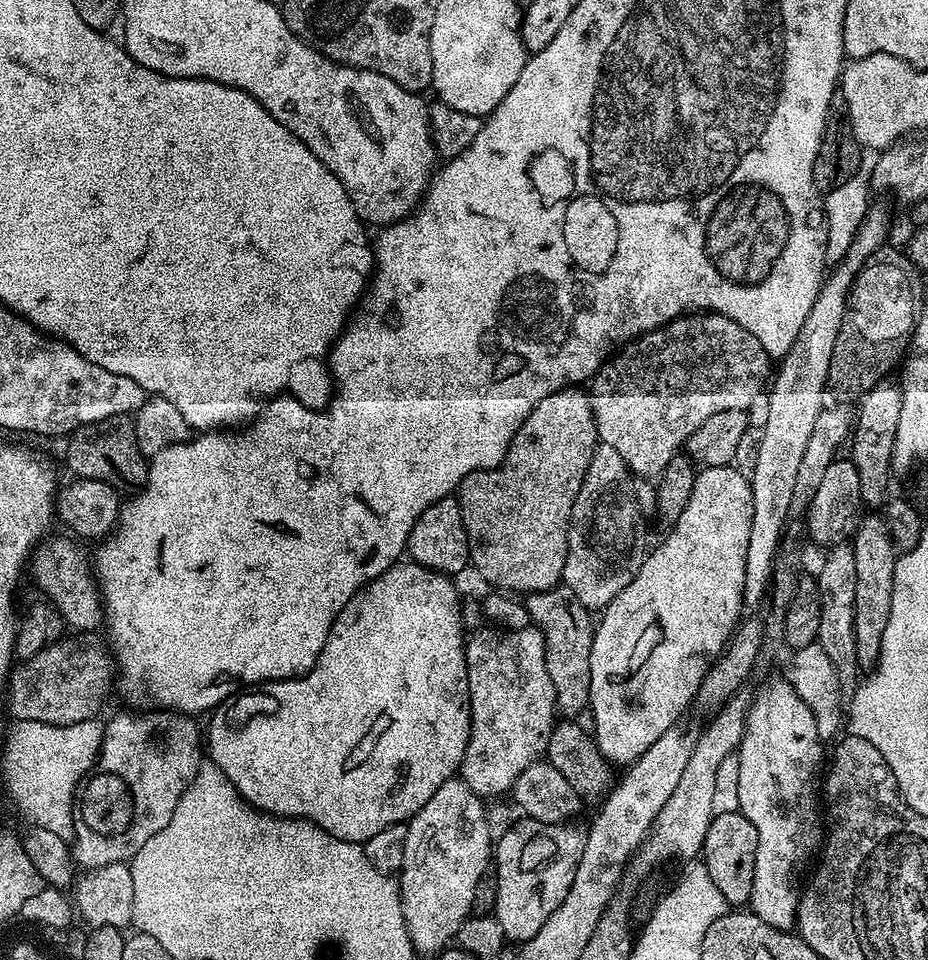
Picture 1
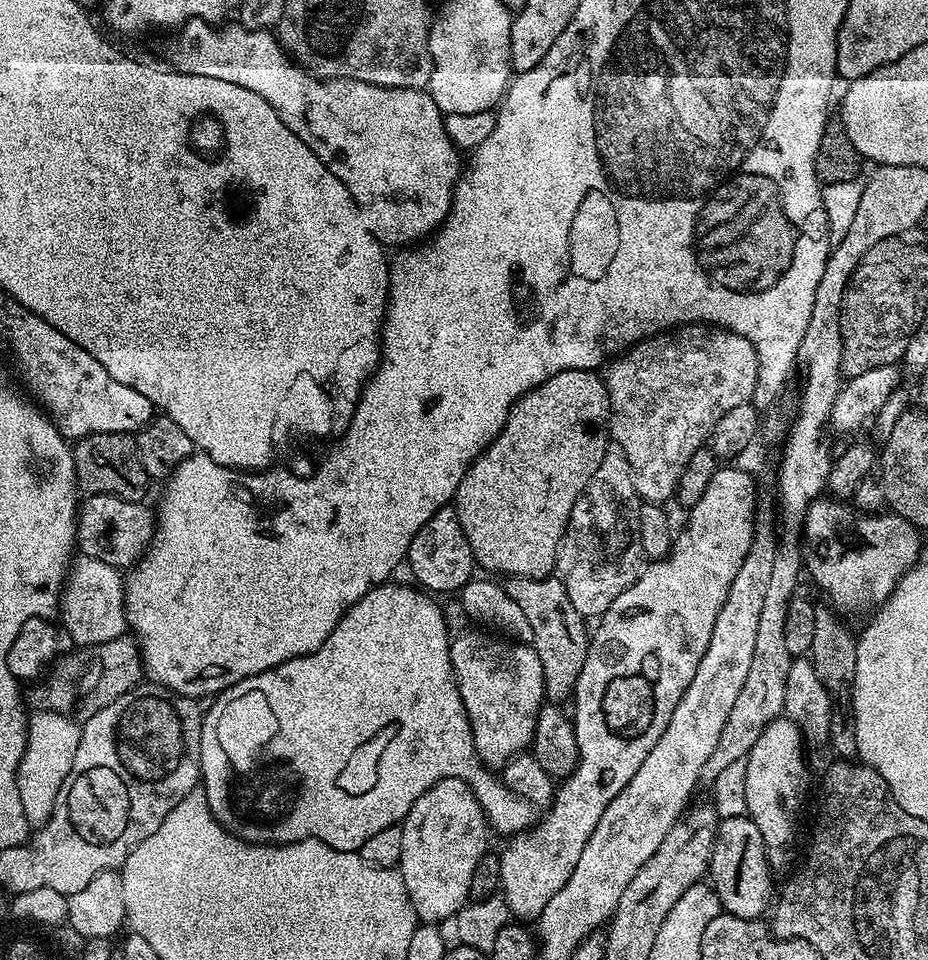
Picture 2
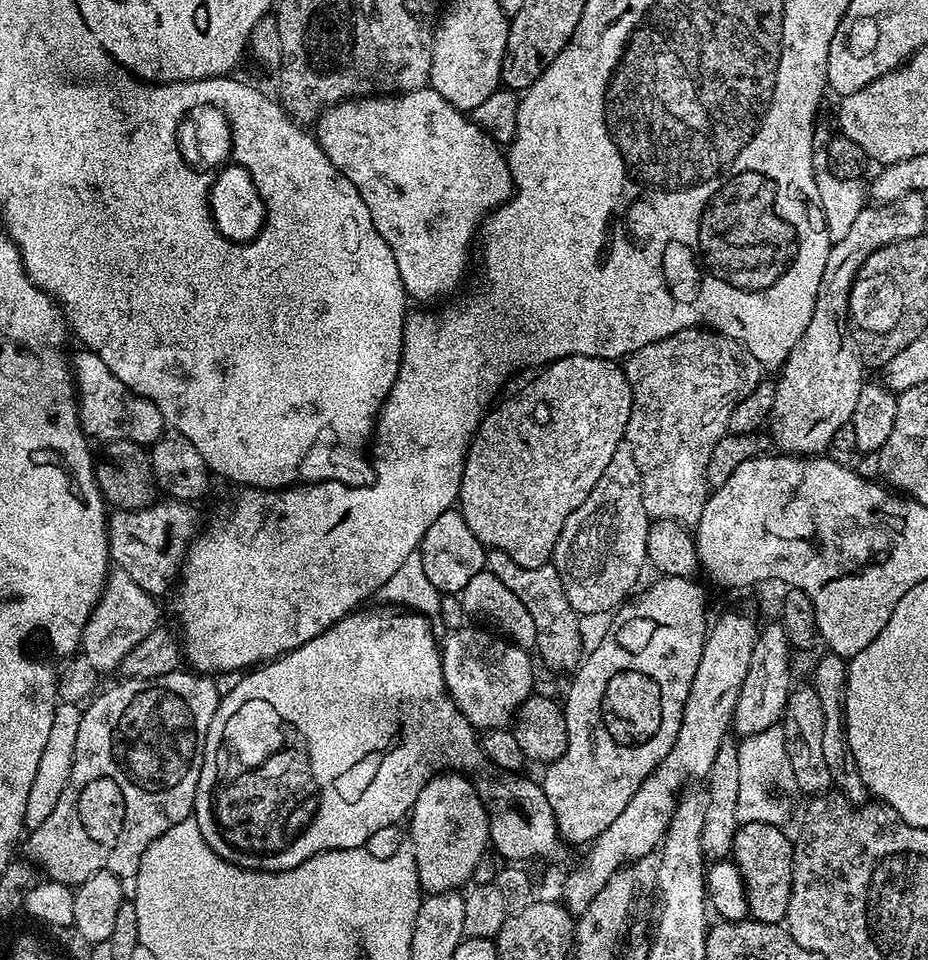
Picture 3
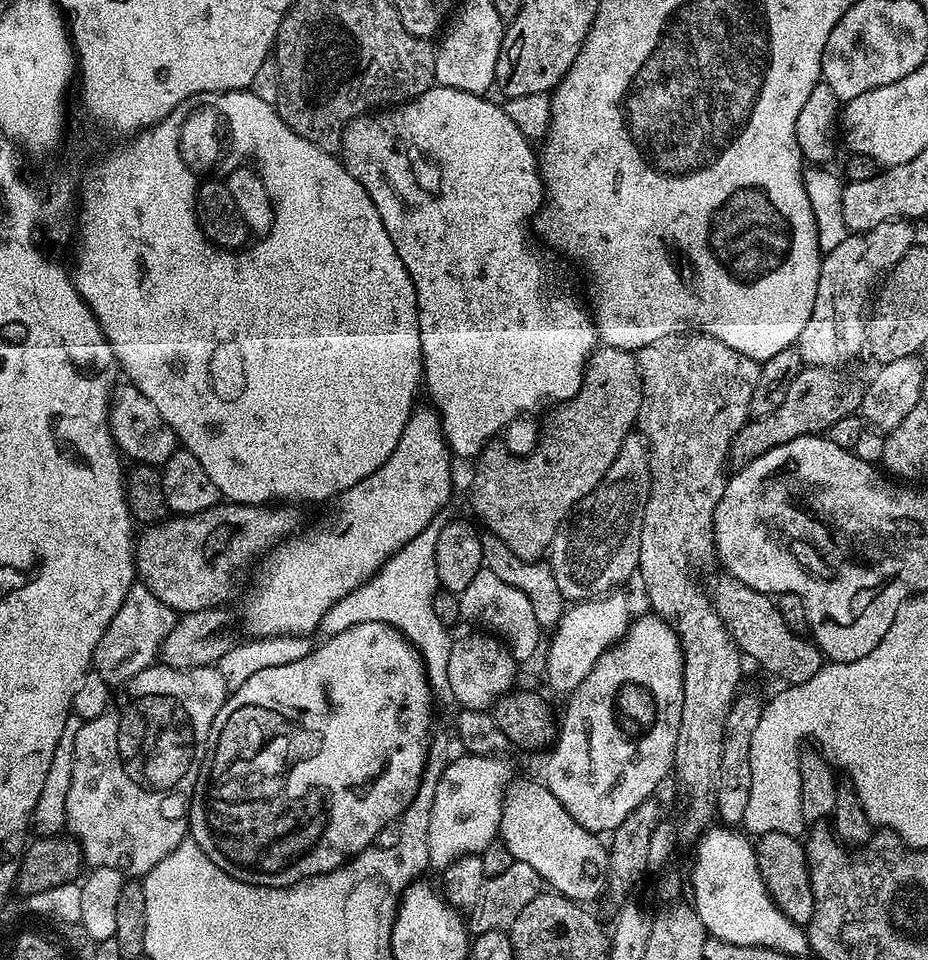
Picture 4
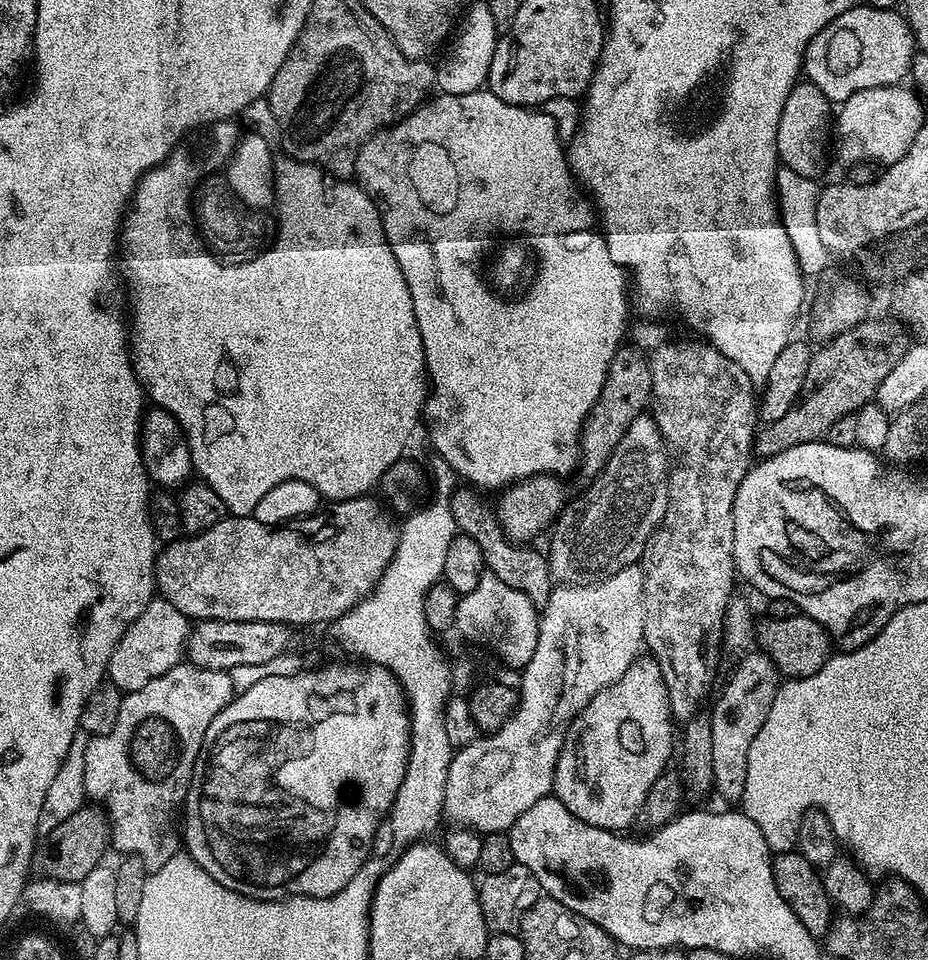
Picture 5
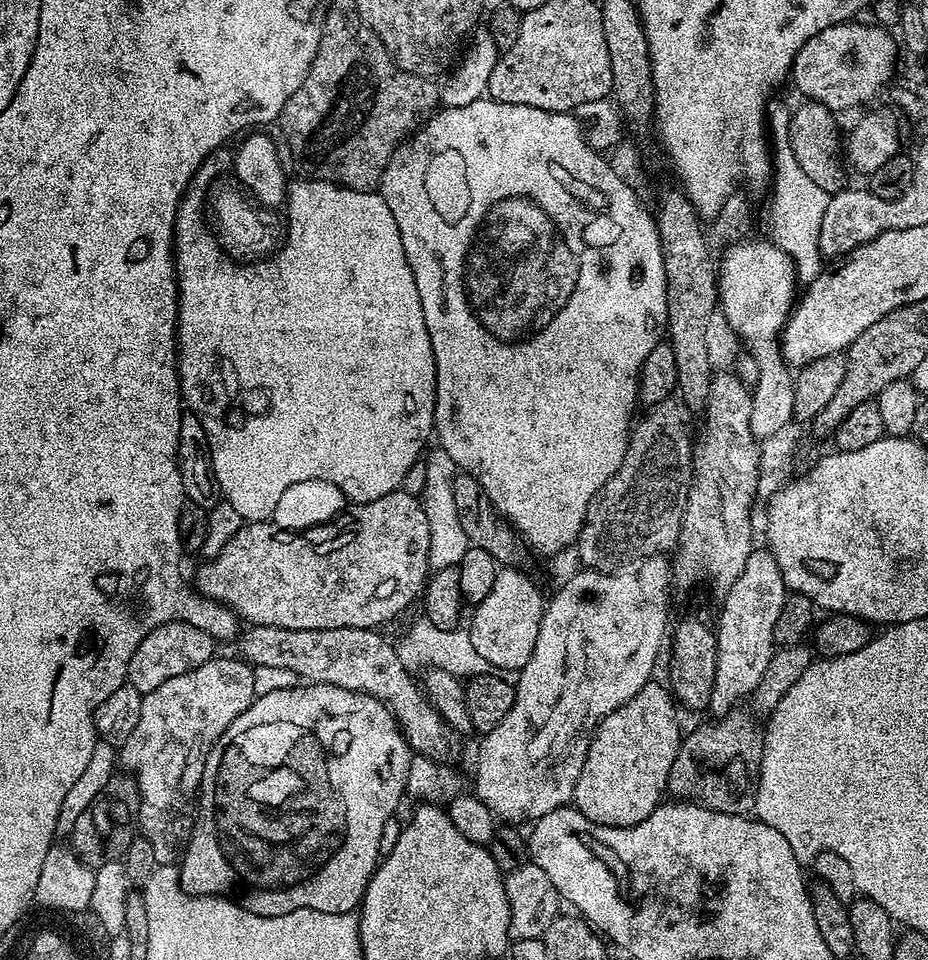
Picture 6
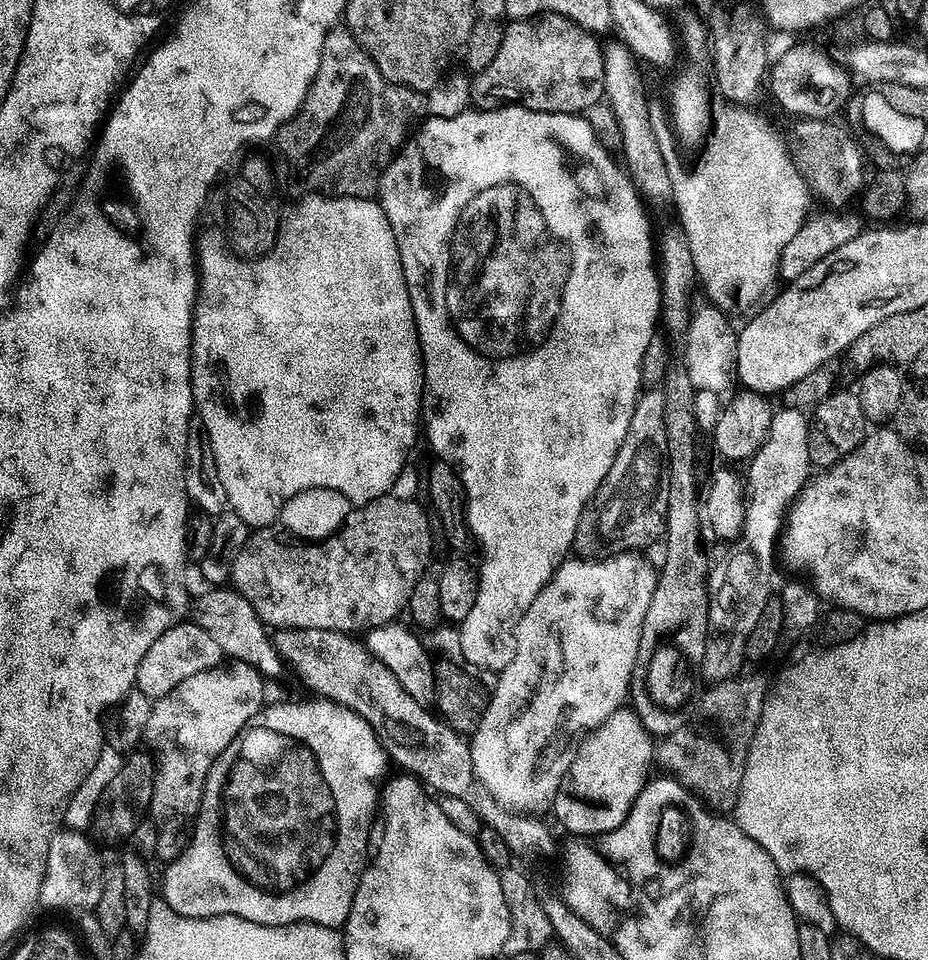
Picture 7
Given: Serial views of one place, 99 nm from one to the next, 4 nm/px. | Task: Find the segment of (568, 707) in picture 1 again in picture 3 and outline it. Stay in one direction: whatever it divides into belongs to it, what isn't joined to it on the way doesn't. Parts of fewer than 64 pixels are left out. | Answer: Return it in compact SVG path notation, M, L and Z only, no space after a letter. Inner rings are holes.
M493 548L486 556L486 571L499 578L518 598L518 602L522 602L522 606L526 606L530 618L534 618L534 630L536 631L534 652L538 660L538 655L540 655L540 660L546 667L553 668L556 672L569 671L568 673L571 673L582 659L582 651L580 652L580 623L582 620L574 610L574 606L570 606L570 598L566 598L566 590L562 590L562 578L558 578L558 570L554 565L549 562L533 568L518 566L518 562L514 562L514 558L510 558L510 554Z

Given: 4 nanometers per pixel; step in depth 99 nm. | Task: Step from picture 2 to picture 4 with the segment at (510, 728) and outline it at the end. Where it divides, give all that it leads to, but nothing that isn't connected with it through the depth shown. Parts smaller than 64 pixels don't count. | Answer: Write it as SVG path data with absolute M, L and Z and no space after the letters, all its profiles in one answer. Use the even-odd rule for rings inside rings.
M476 634L480 636L464 636L453 639L452 649L450 650L450 690L452 691L452 700L460 708L469 708L475 712L483 712L491 709L492 705L505 696L508 692L513 691L516 680L516 668L518 661L512 657L511 652L504 647L501 641L497 640L491 634Z

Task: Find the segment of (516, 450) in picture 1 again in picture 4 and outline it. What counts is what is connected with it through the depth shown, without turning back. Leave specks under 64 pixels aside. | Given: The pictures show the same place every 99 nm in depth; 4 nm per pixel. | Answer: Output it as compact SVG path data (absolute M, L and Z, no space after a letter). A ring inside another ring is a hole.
M597 347L584 368L584 381L573 400L557 403L551 409L552 417L542 424L536 441L536 449L526 456L515 456L507 447L489 446L475 461L476 473L472 476L472 512L493 532L518 558L540 560L547 553L557 530L572 515L577 504L610 470L622 442L633 435L636 419L642 406L642 378L635 355L621 348Z

